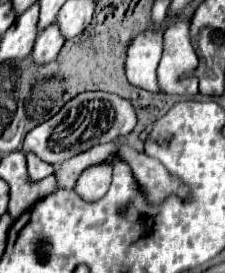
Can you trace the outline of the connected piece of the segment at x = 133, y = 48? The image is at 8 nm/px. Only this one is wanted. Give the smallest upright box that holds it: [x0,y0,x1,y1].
[126,31,162,93]

